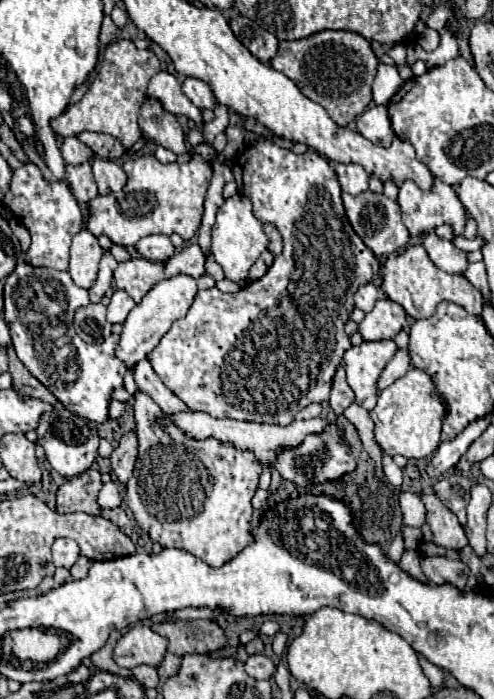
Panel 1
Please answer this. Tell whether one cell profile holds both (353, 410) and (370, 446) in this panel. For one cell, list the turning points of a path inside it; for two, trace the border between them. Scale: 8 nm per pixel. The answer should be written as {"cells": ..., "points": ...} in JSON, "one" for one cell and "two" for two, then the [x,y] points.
{"cells":"one","points":[[363,428]]}

